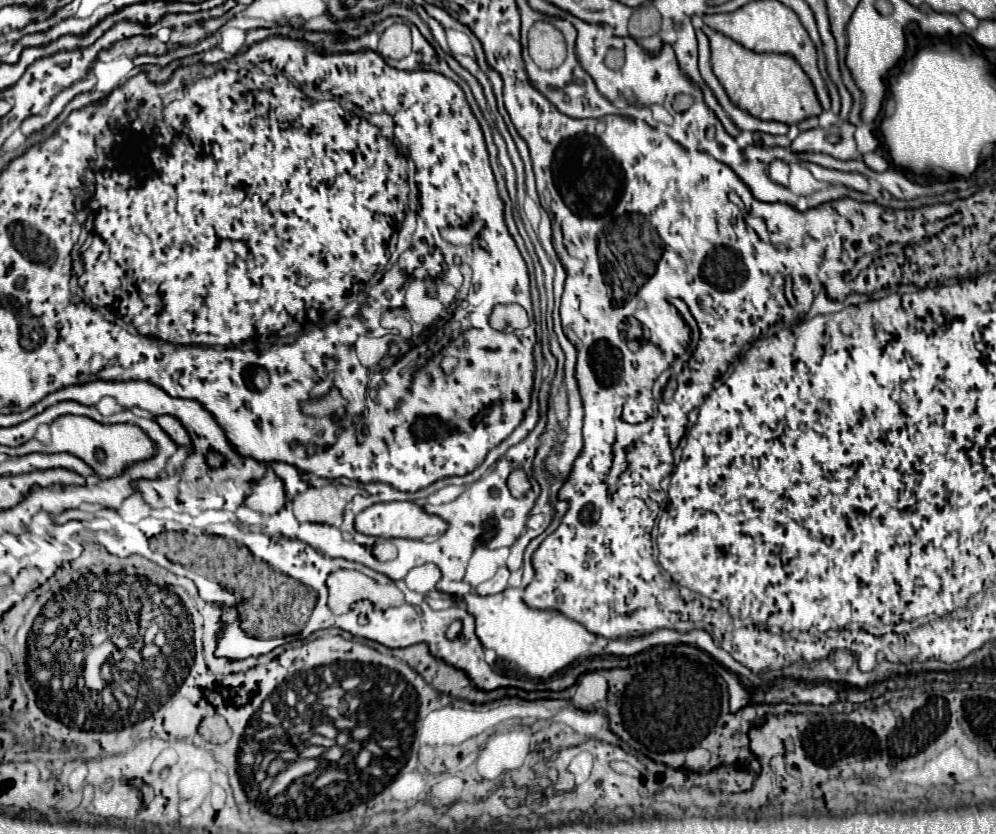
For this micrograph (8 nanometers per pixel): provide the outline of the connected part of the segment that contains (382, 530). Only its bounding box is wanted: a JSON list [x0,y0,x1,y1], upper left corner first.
[355,503,447,539]

